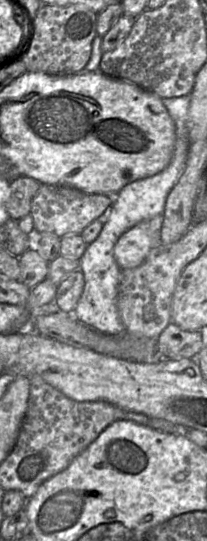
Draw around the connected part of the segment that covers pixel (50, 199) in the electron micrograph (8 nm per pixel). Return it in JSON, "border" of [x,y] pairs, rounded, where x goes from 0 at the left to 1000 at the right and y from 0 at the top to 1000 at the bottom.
{"border":[[[198,340],[150,377],[164,433],[266,433],[290,440],[391,433],[440,410],[536,384],[541,362],[556,360],[425,359],[329,344]]]}

